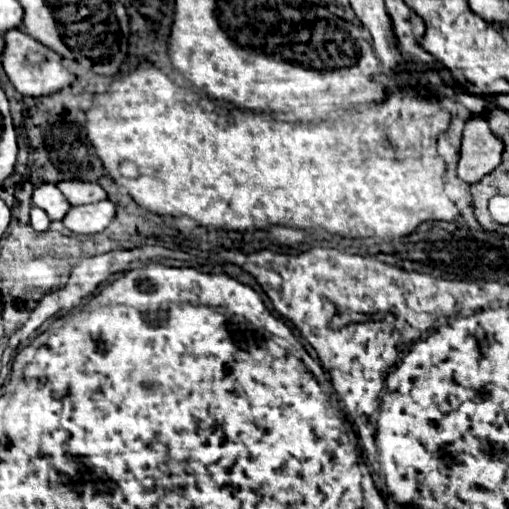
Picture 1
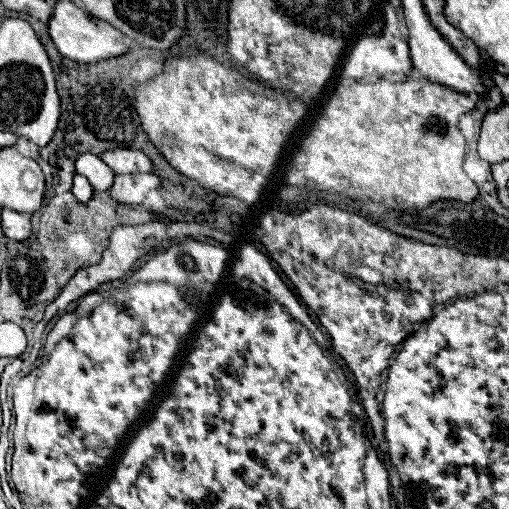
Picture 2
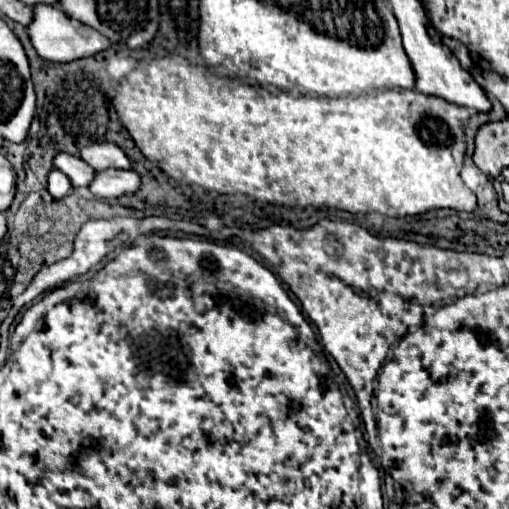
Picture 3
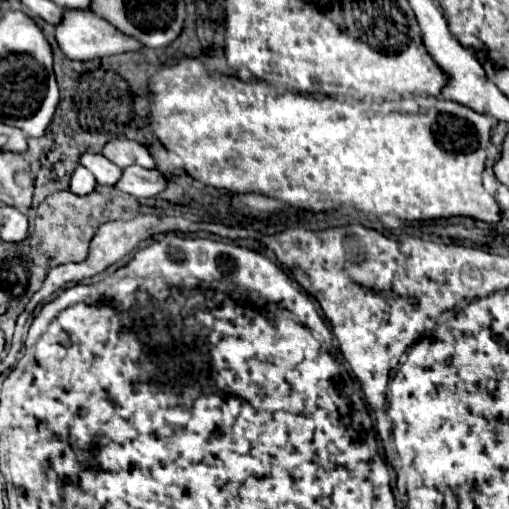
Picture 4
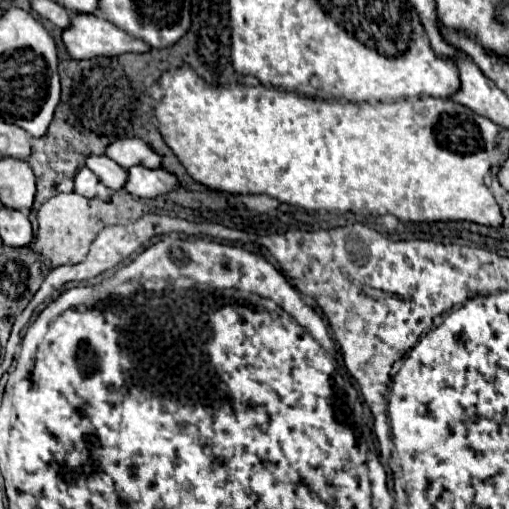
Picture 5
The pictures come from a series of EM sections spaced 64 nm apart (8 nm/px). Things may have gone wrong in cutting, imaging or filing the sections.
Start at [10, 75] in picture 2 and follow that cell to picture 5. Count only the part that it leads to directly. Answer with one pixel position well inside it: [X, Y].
[19, 84]

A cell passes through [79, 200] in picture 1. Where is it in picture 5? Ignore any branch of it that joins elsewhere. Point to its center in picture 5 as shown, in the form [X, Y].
[123, 151]

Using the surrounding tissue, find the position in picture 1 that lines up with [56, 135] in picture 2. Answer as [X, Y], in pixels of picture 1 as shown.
[17, 169]

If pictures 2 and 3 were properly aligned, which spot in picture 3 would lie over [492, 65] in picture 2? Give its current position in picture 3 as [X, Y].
[485, 69]

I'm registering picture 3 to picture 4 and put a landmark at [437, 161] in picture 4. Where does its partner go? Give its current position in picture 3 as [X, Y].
[418, 158]

